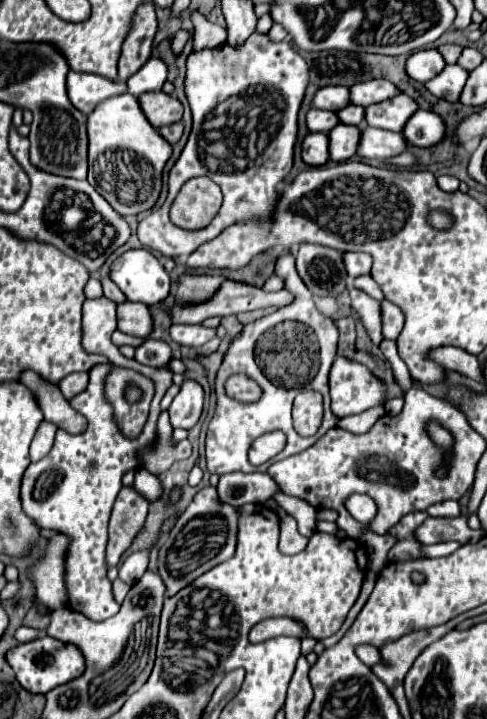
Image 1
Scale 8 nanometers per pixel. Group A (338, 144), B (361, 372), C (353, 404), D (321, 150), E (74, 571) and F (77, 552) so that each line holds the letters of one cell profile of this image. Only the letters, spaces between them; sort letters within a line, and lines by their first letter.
A
B C
D
E F

